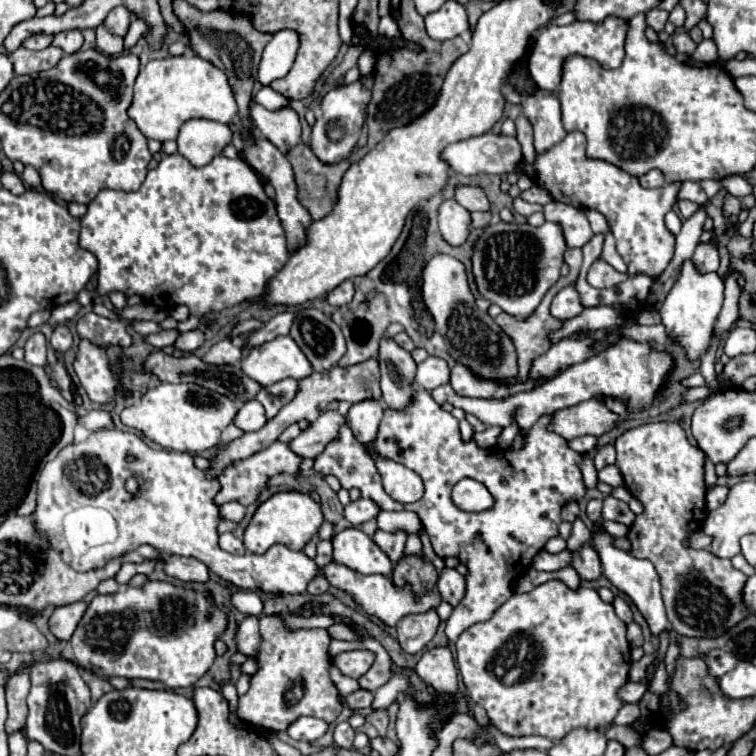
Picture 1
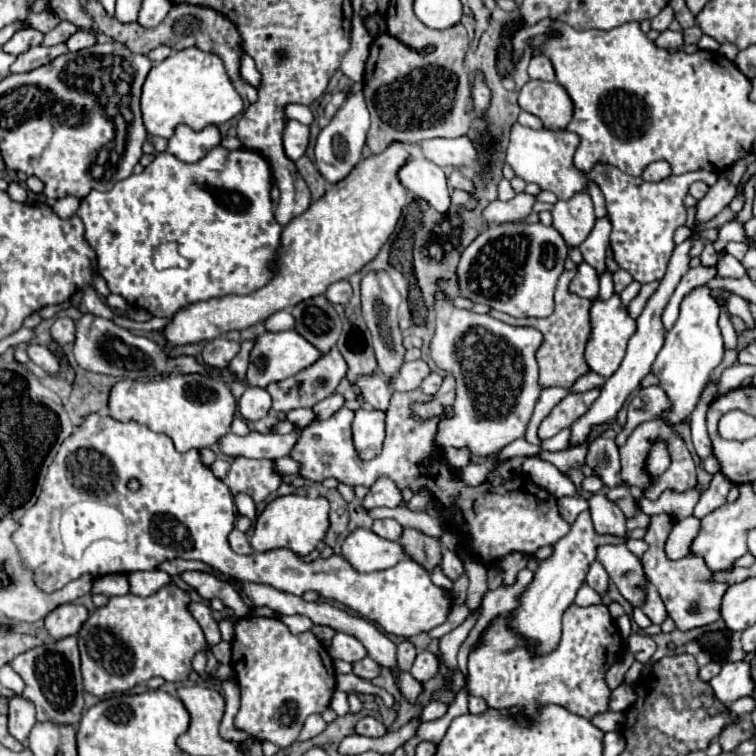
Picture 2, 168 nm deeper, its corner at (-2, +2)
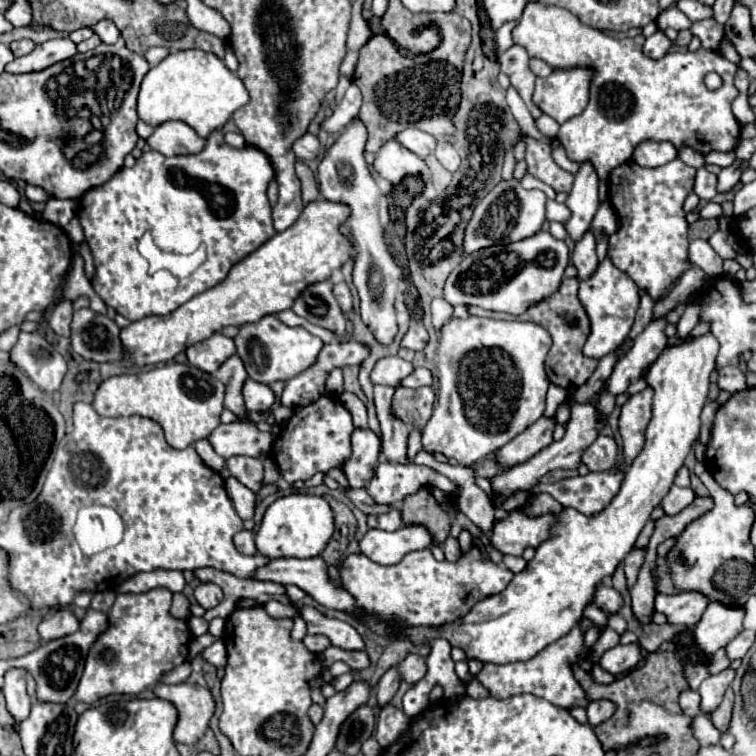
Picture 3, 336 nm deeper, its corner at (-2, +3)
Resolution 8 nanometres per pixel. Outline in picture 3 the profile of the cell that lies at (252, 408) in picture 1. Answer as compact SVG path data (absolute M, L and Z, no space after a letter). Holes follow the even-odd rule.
M248 379L244 383L244 389L242 389L242 395L244 395L244 403L246 403L246 409L248 411L266 411L272 403L274 403L274 393L268 385L264 383L258 383L254 379Z

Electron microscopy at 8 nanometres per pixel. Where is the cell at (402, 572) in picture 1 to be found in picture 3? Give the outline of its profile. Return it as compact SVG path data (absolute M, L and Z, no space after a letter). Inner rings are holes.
M418 491L416 495L406 497L400 505L400 511L402 511L404 525L426 525L426 529L434 533L432 543L436 545L442 545L442 541L450 533L452 517L426 491Z

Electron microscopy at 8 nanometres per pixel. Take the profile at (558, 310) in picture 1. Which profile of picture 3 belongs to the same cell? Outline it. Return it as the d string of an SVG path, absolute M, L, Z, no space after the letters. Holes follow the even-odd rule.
M588 231L574 247L572 253L572 263L578 269L578 279L582 277L590 277L590 273L594 273L594 269L598 267L598 257L596 257L596 239L592 235L592 231Z

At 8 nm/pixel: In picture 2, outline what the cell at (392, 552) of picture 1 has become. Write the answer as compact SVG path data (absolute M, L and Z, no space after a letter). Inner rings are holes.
M384 518L384 520L374 520L372 524L372 532L376 532L382 538L390 538L390 540L398 540L402 534L402 526L392 520L392 518Z

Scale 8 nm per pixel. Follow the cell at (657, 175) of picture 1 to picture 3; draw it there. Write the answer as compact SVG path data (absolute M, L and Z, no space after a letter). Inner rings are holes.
M644 141L636 147L632 159L642 167L654 169L658 165L666 165L666 163L674 161L674 157L678 157L678 151L672 143L668 143L668 141L662 141L662 143Z

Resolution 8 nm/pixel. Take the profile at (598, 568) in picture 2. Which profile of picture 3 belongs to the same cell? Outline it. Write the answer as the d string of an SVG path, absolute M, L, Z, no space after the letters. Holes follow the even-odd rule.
M598 585L596 593L594 593L594 603L604 609L608 615L612 613L618 613L620 607L622 607L622 597L620 593L614 589L614 587L608 587L608 585Z

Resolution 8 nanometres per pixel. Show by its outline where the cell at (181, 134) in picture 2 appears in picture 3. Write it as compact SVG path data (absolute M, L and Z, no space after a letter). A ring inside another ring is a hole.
M166 121L154 129L146 143L166 157L176 157L200 153L206 145L206 139L198 137L198 133L184 121Z

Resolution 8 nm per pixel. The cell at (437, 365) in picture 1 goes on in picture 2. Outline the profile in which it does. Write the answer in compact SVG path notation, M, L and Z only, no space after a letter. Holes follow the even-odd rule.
M424 360L404 362L402 368L398 370L398 374L388 380L388 386L390 386L390 390L398 390L398 392L416 390L420 386L422 378L426 378L426 374L430 374L430 368Z

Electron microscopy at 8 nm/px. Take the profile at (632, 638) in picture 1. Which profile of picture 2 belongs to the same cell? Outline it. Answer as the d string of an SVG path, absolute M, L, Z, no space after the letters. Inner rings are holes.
M630 634L628 638L628 650L634 654L634 658L642 664L648 664L654 650L656 650L656 644L650 636L644 636L644 634Z

